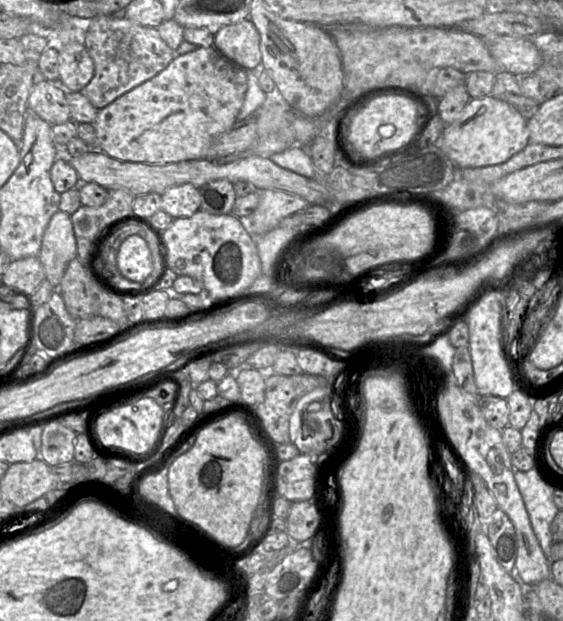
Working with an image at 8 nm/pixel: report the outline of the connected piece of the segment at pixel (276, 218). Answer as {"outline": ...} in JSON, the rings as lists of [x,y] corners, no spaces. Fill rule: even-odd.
{"outline":[[[256,190],[259,194],[257,208],[246,218],[239,218],[251,236],[260,236],[278,227],[287,216],[303,211],[309,204],[299,195],[276,191]]]}

